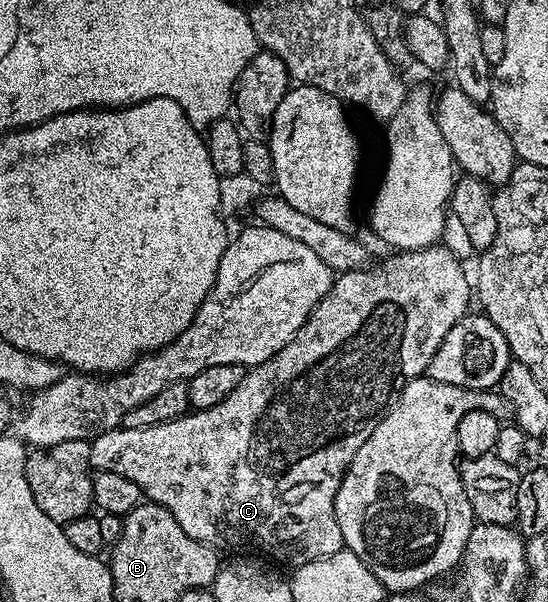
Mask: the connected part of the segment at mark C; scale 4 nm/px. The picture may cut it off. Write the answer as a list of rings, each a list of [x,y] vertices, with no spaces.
[[[443,244],[427,245],[424,249],[411,251],[396,251],[391,255],[393,257],[385,263],[384,269],[365,267],[339,274],[333,280],[330,291],[318,303],[318,307],[314,307],[306,323],[302,323],[298,335],[294,335],[294,339],[290,339],[290,343],[286,343],[286,347],[282,347],[282,351],[278,351],[270,359],[260,365],[251,366],[245,372],[242,383],[238,383],[238,387],[234,387],[234,391],[230,391],[230,395],[226,395],[222,403],[209,409],[189,411],[170,423],[158,423],[154,427],[121,427],[93,437],[90,442],[90,463],[93,470],[105,469],[114,471],[114,475],[126,475],[126,479],[134,479],[141,494],[156,505],[166,507],[166,511],[170,511],[170,515],[178,519],[178,527],[182,527],[182,531],[186,531],[190,539],[198,539],[198,543],[211,545],[217,551],[253,549],[256,553],[265,553],[284,565],[295,567],[310,563],[314,559],[329,557],[343,549],[342,527],[338,527],[334,503],[345,471],[350,467],[354,455],[358,455],[362,443],[370,439],[374,427],[382,423],[384,416],[400,400],[400,392],[415,377],[427,374],[428,364],[434,353],[438,351],[447,332],[469,312],[468,300],[473,300],[474,297],[469,274],[467,277],[460,266],[463,265],[461,258],[454,256]]]

